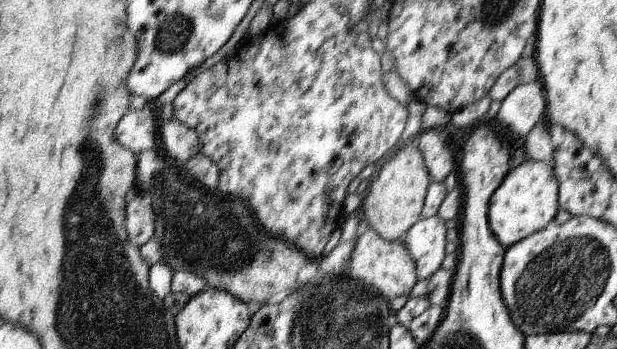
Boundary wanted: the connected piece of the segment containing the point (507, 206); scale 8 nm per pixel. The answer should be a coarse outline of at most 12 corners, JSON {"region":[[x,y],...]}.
{"region":[[525,158],[491,200],[507,249],[555,218],[557,181]]}

